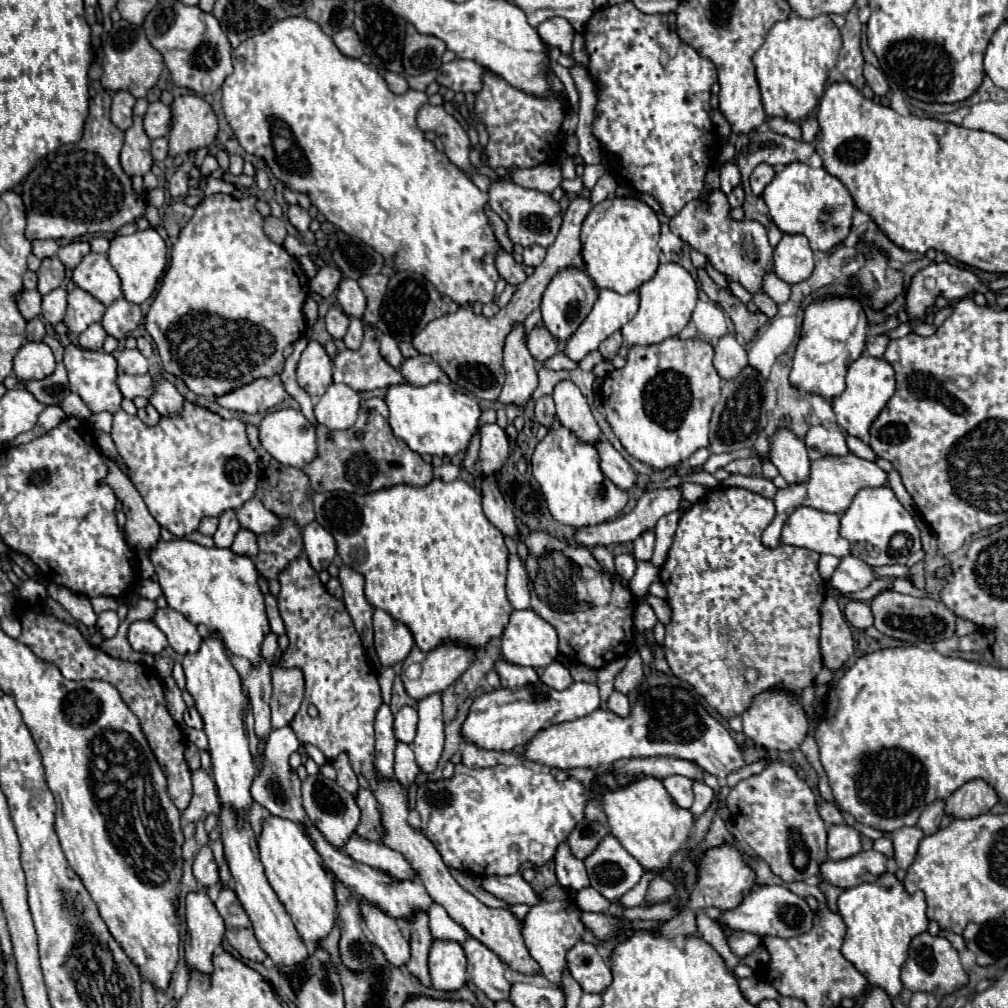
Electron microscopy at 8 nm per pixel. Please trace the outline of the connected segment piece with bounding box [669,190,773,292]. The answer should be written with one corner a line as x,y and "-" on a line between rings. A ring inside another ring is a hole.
721,190
709,192
707,200
691,200
679,216
671,218
669,228
679,238
687,240
695,250
703,252
713,266
729,280
737,280
749,292
761,292
761,278
773,268
773,248
767,240
767,230
755,220
731,220
729,202

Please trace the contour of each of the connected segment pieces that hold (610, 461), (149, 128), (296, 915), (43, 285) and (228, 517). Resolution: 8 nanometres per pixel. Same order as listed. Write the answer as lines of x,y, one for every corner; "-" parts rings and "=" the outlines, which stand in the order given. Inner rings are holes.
599,440
595,444
597,452
599,452
599,466
603,470
603,474
621,490
627,490
631,486
635,486
635,472
631,470
631,466
625,462
625,458
611,446
609,440
=
161,100
149,104
147,114
143,116
143,124
145,124
145,132
149,138
161,138
167,136
167,124
171,120
171,110
169,106
165,106
=
267,816
261,820
261,836
257,838
259,852
261,852
261,864
265,868
265,876
275,890
279,902
285,906
287,914
291,916
299,936
307,944
317,944
323,940
337,916
337,902
333,892
333,876
323,868
323,860
313,848
307,834
301,830
299,824
279,818
279,816
=
51,256
51,258
45,258
41,262
41,268
37,270
37,290
39,294
47,294
55,288
59,288
63,284
63,278
65,278
65,266
63,262
59,262
57,256
=
235,510
223,512
223,514
219,516
219,528
217,528
215,536
213,536
215,546
219,546
219,548
229,548
231,542
233,542
233,538
235,538
235,534
239,532
239,528
241,528
241,526
239,526
239,520
235,518

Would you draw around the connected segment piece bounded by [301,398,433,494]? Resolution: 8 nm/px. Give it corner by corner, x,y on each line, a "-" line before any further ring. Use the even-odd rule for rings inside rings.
369,398
361,404
357,422
347,430
331,430
317,426
317,456
301,470
309,476
313,492
345,490
355,494
375,492
379,488
395,484
425,486
433,478
433,466
427,464
419,454
415,454
405,442
391,434
387,422
387,404
381,398
-
379,418
379,426
375,424

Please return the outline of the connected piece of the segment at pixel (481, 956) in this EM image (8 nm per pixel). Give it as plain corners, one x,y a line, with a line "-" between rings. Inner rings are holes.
467,938
463,942
463,948
467,956
469,980
473,980
477,988
483,990
493,1002
507,1000
511,982
505,978
501,958
475,938

